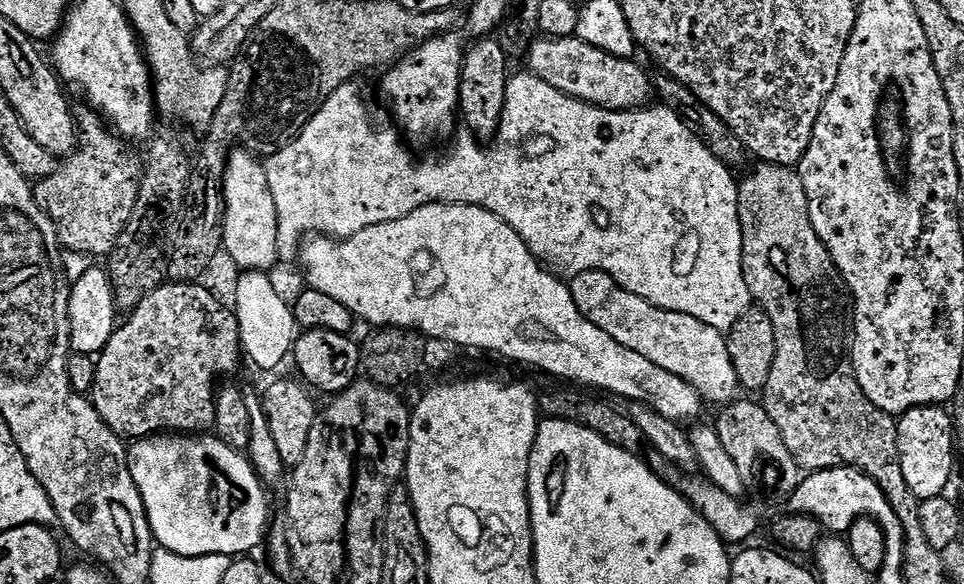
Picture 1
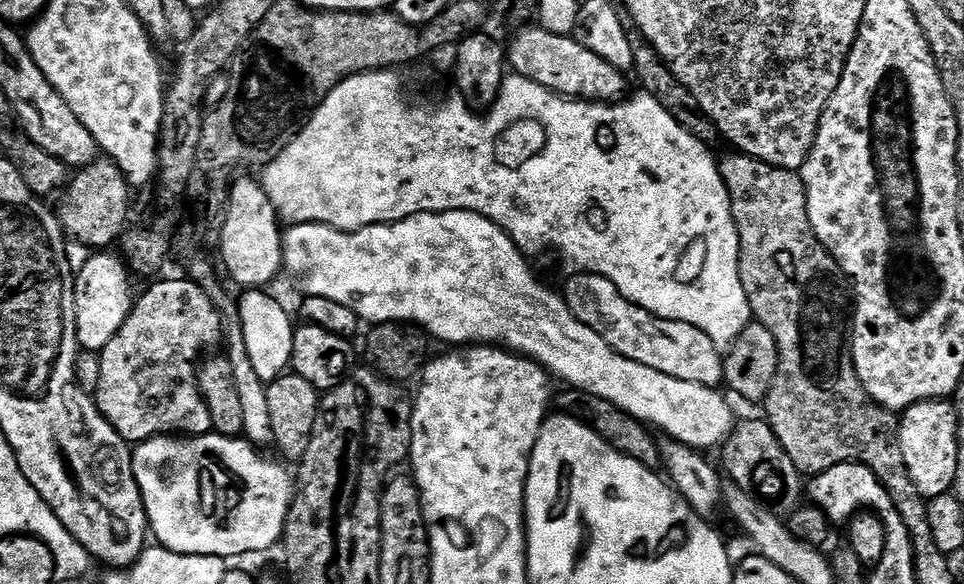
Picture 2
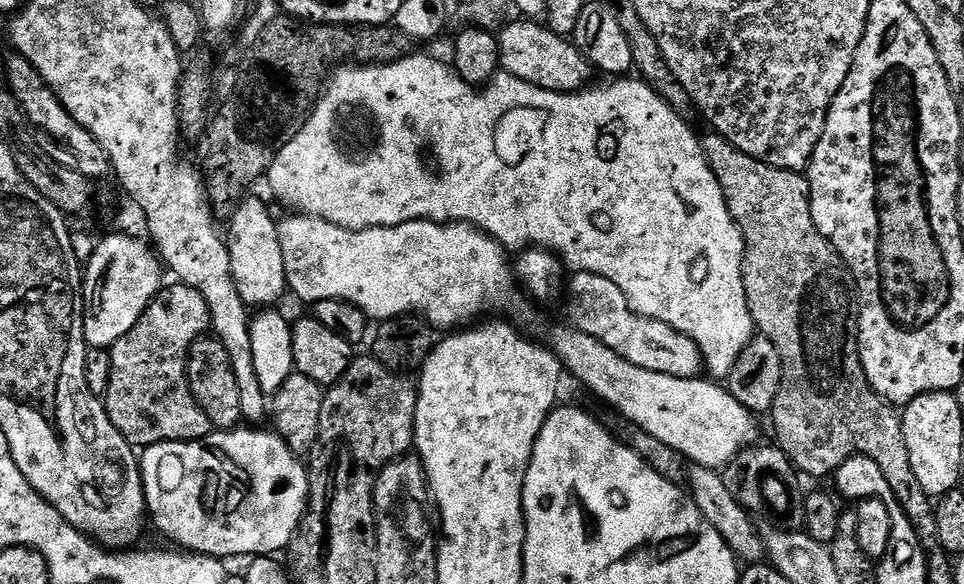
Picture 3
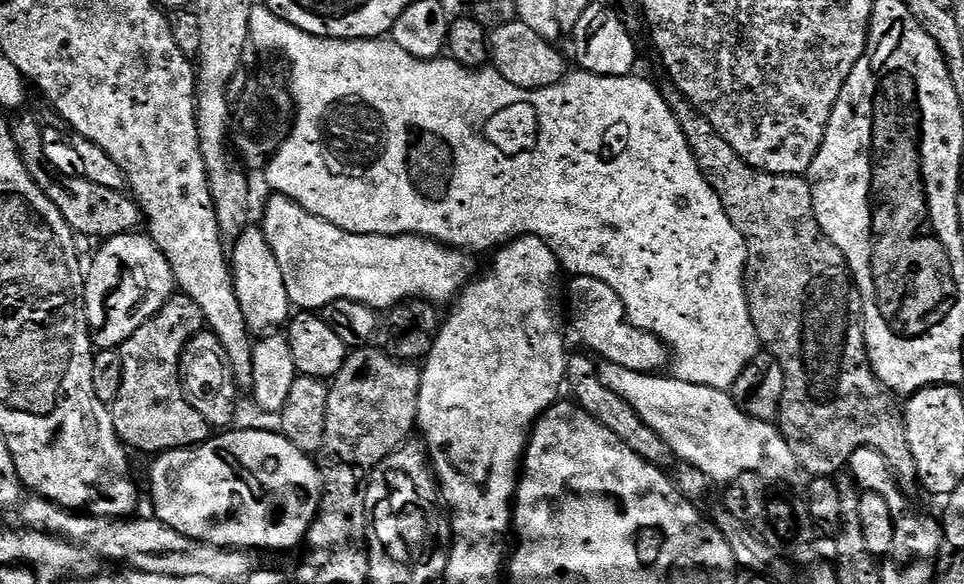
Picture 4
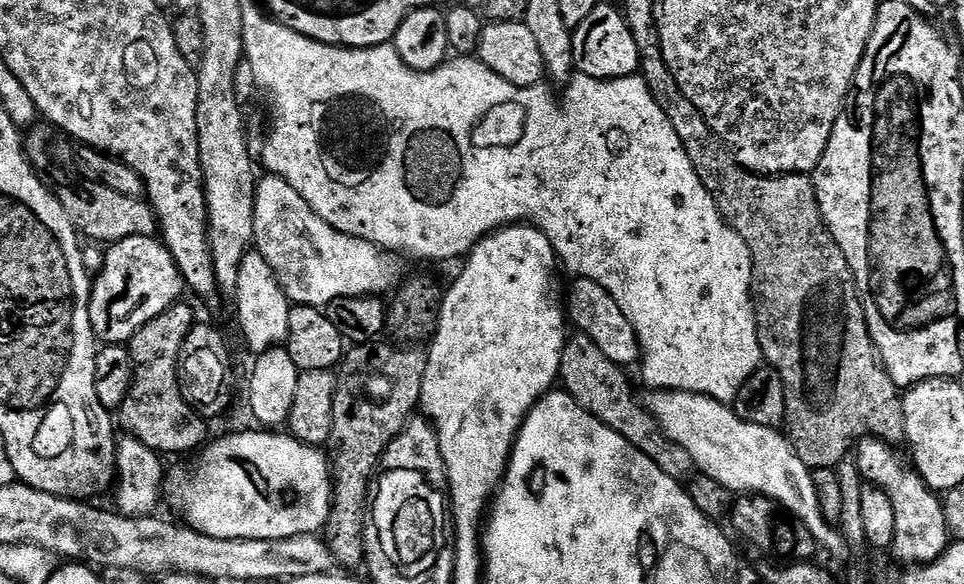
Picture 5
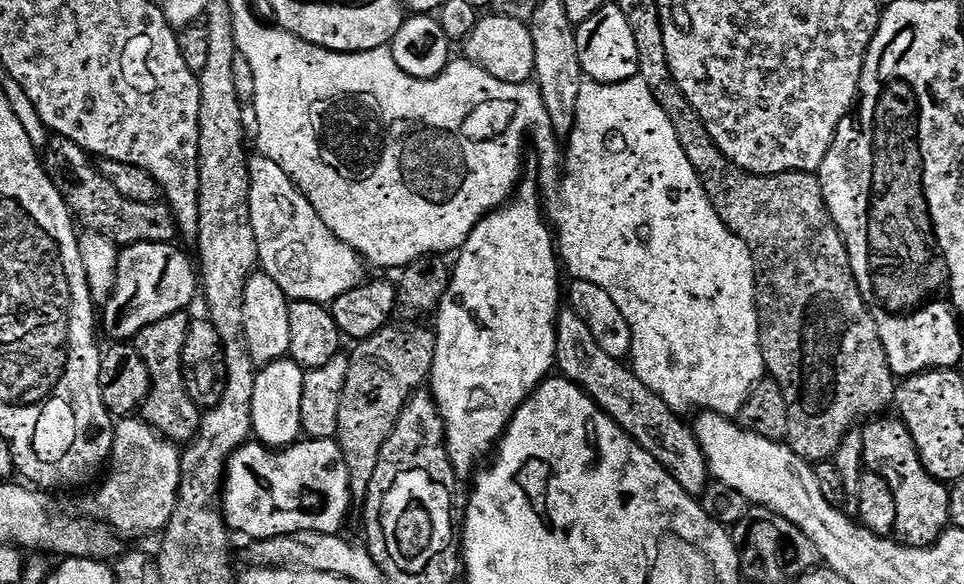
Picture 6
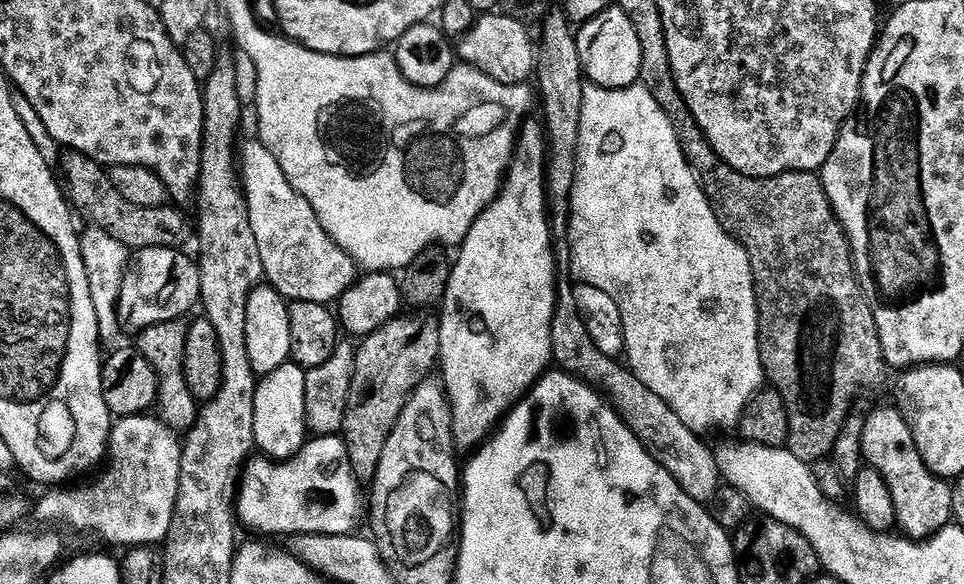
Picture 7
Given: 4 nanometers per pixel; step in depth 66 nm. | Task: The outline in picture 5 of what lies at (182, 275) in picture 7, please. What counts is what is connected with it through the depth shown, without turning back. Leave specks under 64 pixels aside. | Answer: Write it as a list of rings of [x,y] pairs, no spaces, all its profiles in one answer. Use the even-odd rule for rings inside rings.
[[[156,236],[122,238],[104,252],[104,264],[92,280],[90,322],[101,345],[127,345],[142,326],[185,295],[184,279],[170,250]]]

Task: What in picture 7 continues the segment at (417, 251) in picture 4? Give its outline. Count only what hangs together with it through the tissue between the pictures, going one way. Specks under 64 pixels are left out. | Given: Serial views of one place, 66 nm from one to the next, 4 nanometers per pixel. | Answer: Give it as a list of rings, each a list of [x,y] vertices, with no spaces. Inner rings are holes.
[[[252,138],[244,149],[239,149],[238,180],[242,185],[244,201],[248,204],[248,221],[250,226],[254,226],[254,238],[258,238],[258,254],[262,254],[267,283],[289,302],[301,300],[331,305],[339,301],[340,295],[357,279],[358,269],[328,237],[326,230],[322,230],[322,222],[318,222],[318,214],[314,214],[310,202],[306,202],[306,198],[302,198],[302,194],[290,186],[286,174],[282,174],[282,166],[278,166],[278,158],[274,158],[274,154],[270,154],[259,139]]]

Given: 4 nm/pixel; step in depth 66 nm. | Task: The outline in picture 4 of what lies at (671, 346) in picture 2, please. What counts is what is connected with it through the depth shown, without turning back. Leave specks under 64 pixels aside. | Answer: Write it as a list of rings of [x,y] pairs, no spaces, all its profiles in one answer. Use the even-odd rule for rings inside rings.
[[[572,276],[568,284],[568,312],[572,315],[572,324],[578,335],[584,339],[589,353],[595,354],[601,361],[635,372],[659,373],[670,364],[670,349],[659,338],[649,332],[643,332],[628,321],[626,310],[610,290],[606,282],[593,276]]]

